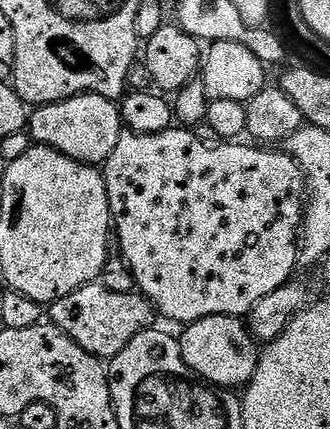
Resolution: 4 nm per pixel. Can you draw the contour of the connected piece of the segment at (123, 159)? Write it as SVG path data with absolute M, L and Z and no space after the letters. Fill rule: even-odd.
M122 132L115 151L103 163L103 176L109 200L109 215L115 230L116 244L120 245L125 262L137 280L137 289L142 297L147 298L158 314L169 321L178 321L181 327L207 319L215 315L244 318L259 303L259 299L279 291L279 287L294 280L293 272L299 266L299 238L305 224L305 207L307 204L307 182L305 173L294 157L212 157L209 153L173 153L172 132L142 133Z

